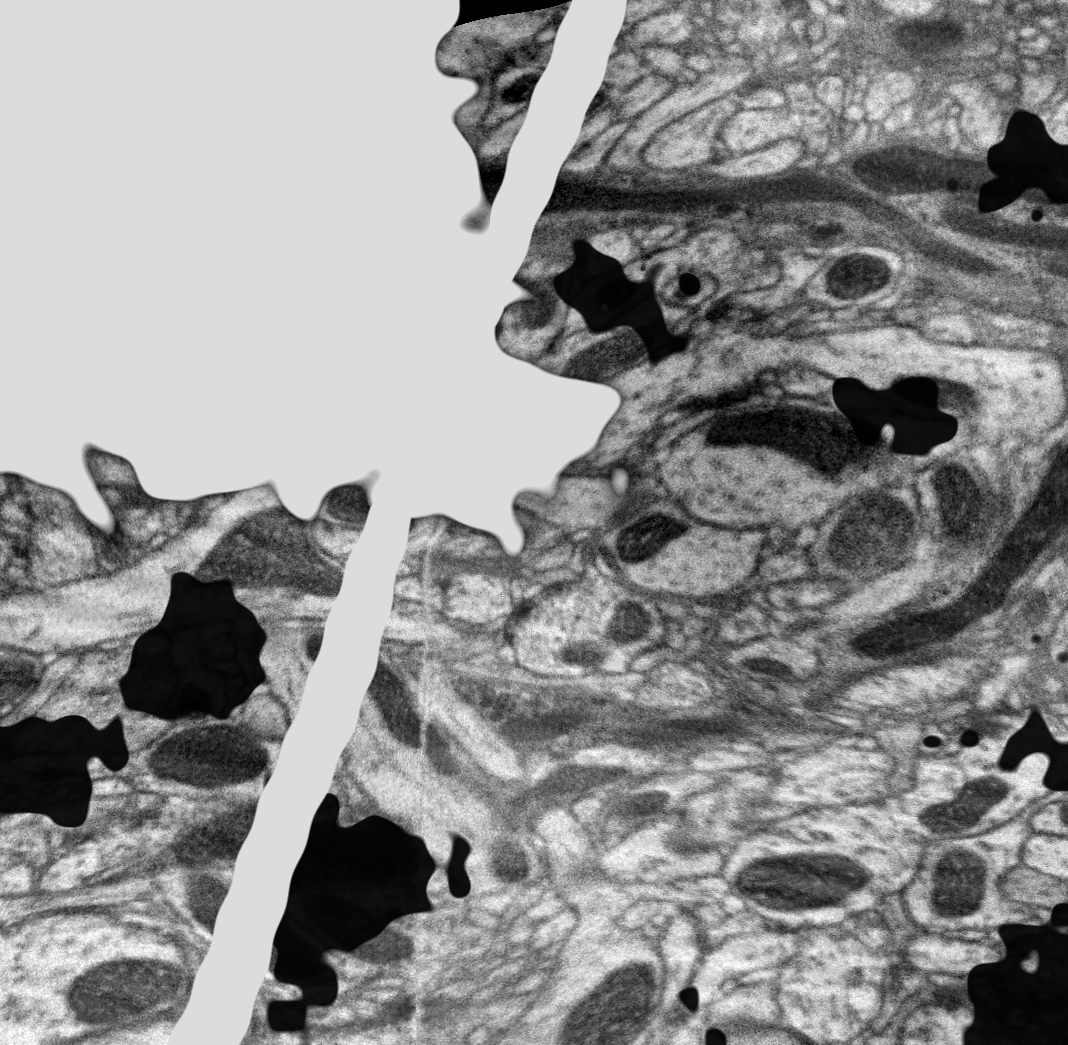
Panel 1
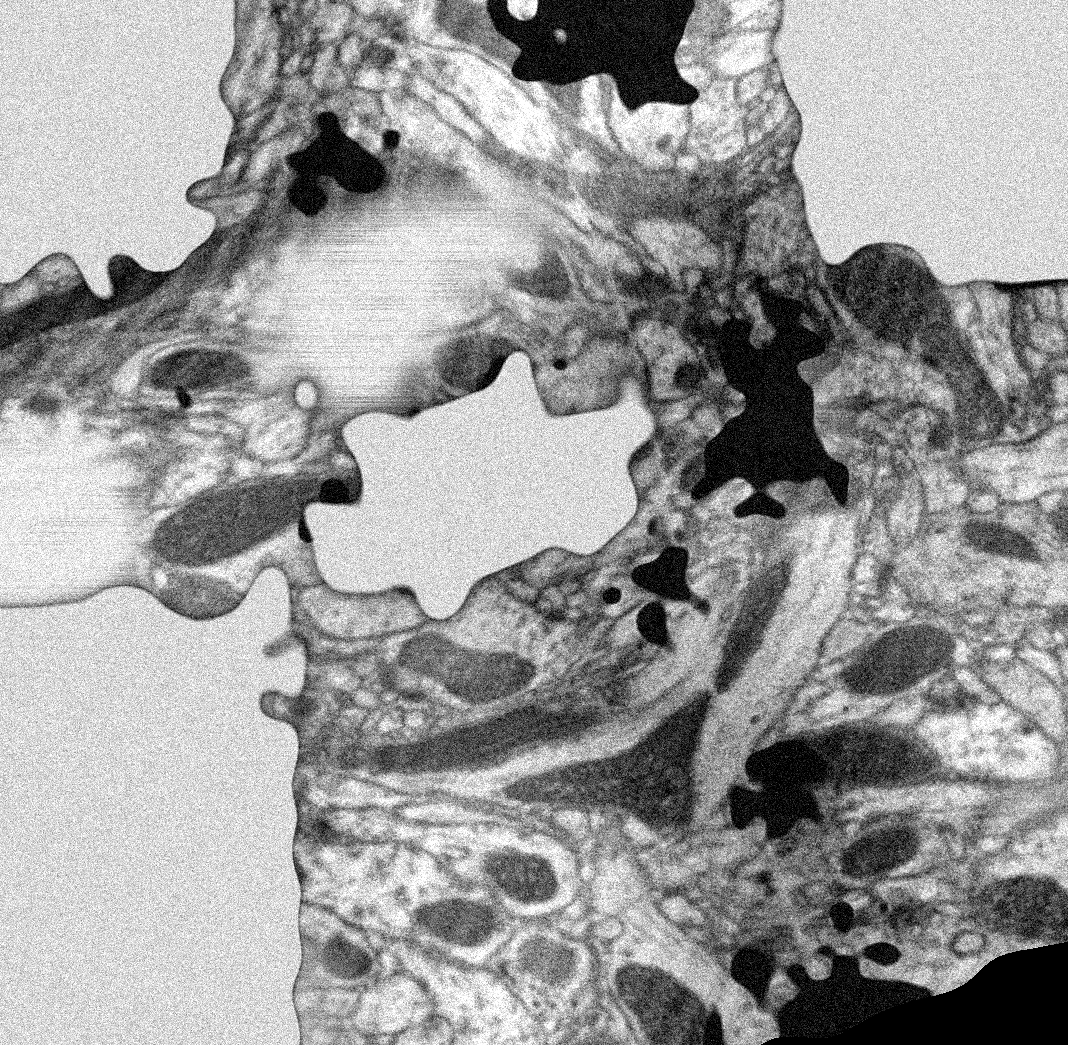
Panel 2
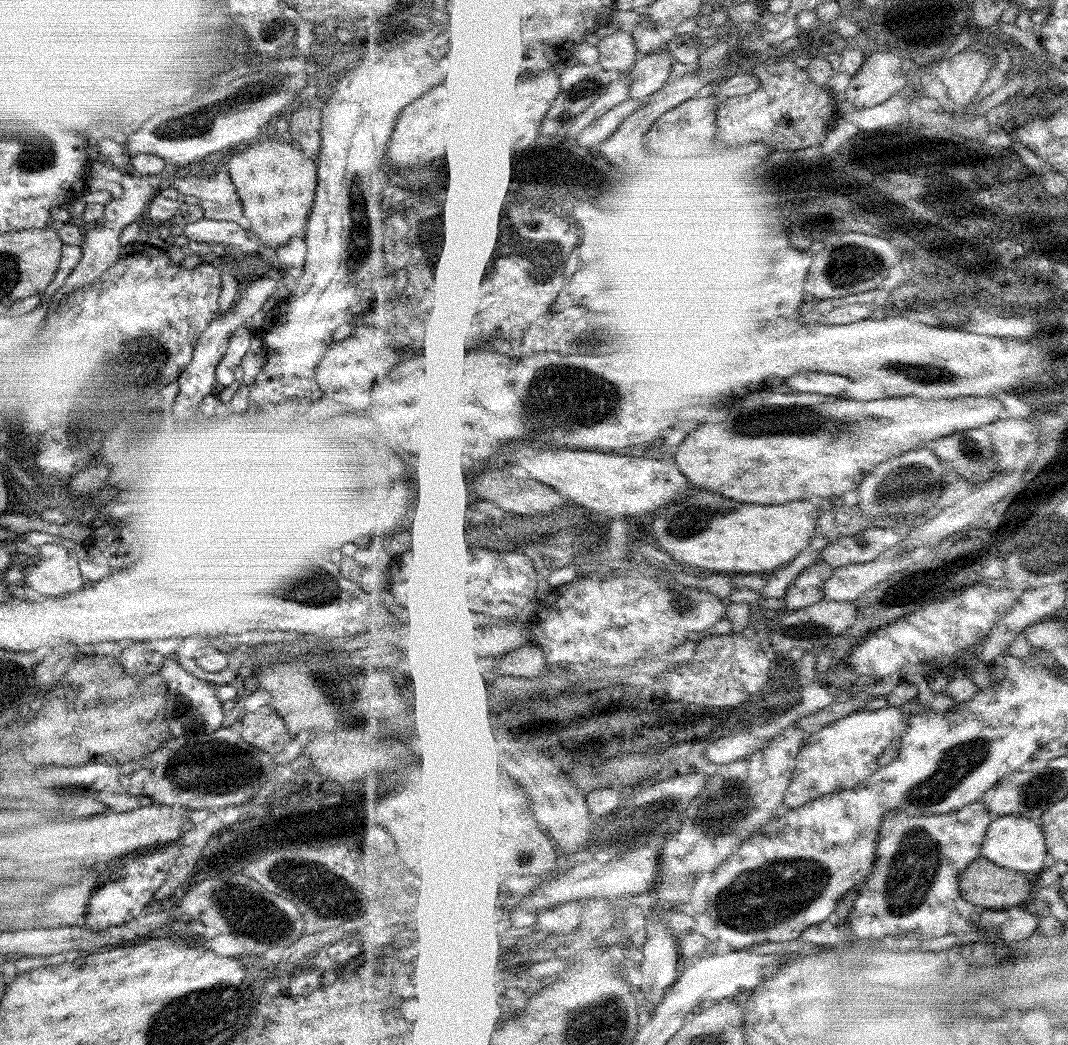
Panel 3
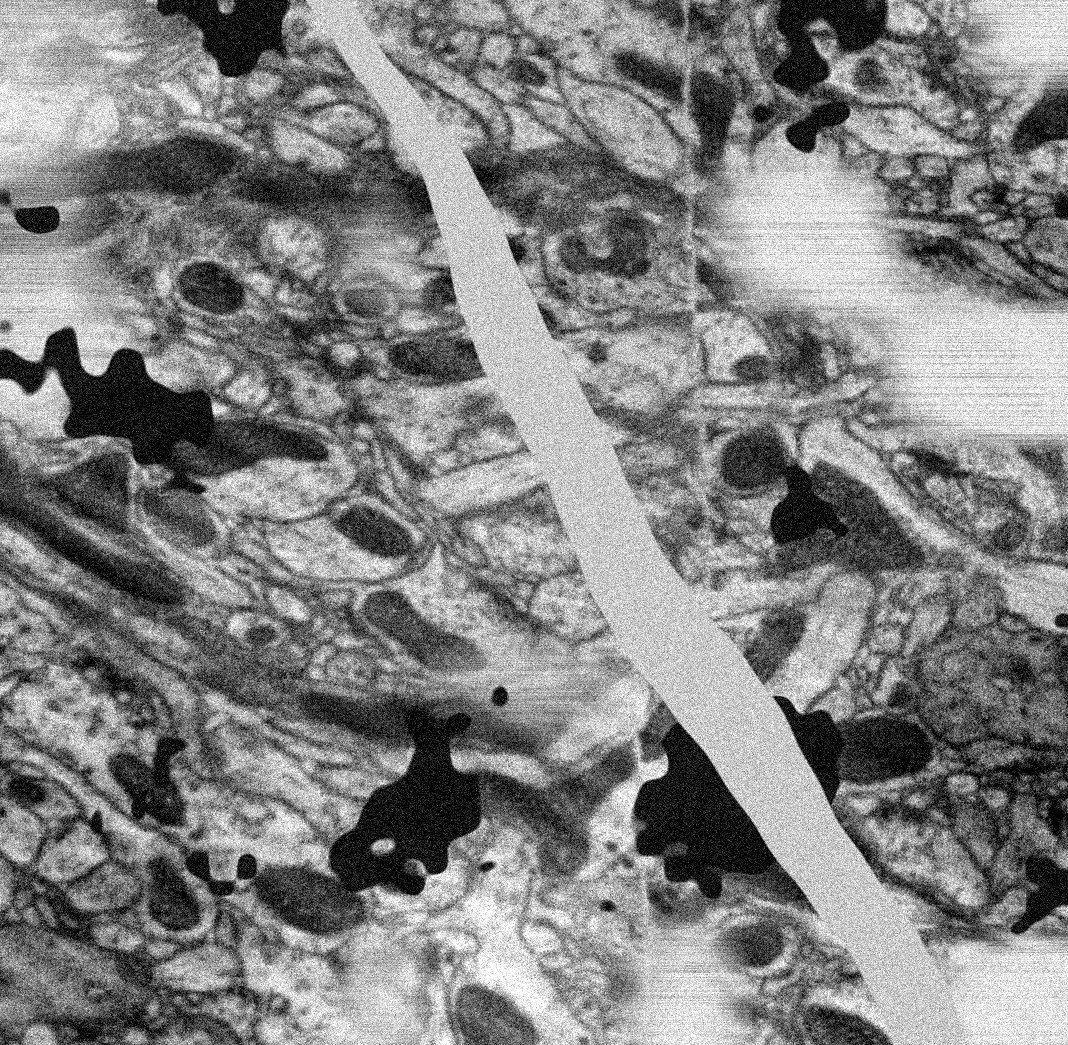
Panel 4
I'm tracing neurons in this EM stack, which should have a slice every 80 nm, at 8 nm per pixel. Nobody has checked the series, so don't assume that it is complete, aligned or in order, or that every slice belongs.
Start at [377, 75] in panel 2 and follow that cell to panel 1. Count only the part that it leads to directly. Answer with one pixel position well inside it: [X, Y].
[641, 97]

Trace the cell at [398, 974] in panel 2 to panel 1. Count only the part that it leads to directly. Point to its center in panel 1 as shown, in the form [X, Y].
[931, 952]

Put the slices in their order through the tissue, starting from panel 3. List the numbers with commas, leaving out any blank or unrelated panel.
3, 1, 4, 2

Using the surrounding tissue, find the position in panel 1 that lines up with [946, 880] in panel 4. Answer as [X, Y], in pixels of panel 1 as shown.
[94, 868]

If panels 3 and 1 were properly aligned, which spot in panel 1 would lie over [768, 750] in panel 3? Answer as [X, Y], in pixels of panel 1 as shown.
[743, 763]

